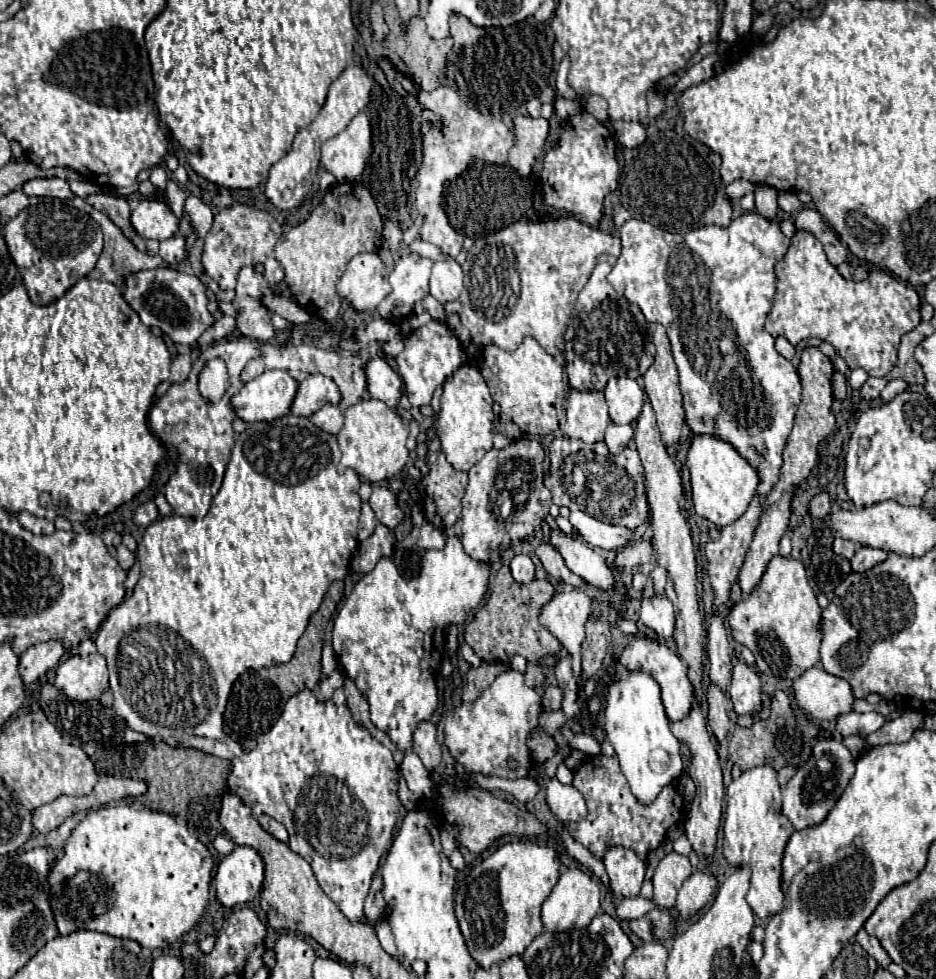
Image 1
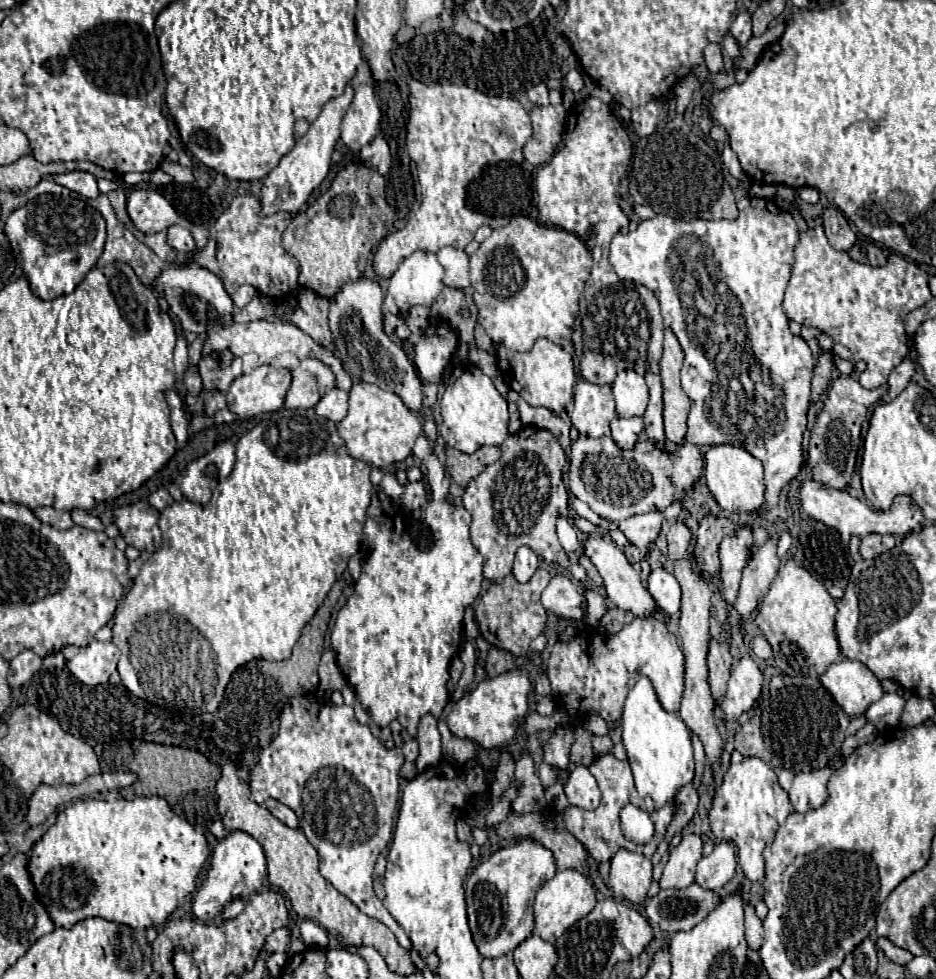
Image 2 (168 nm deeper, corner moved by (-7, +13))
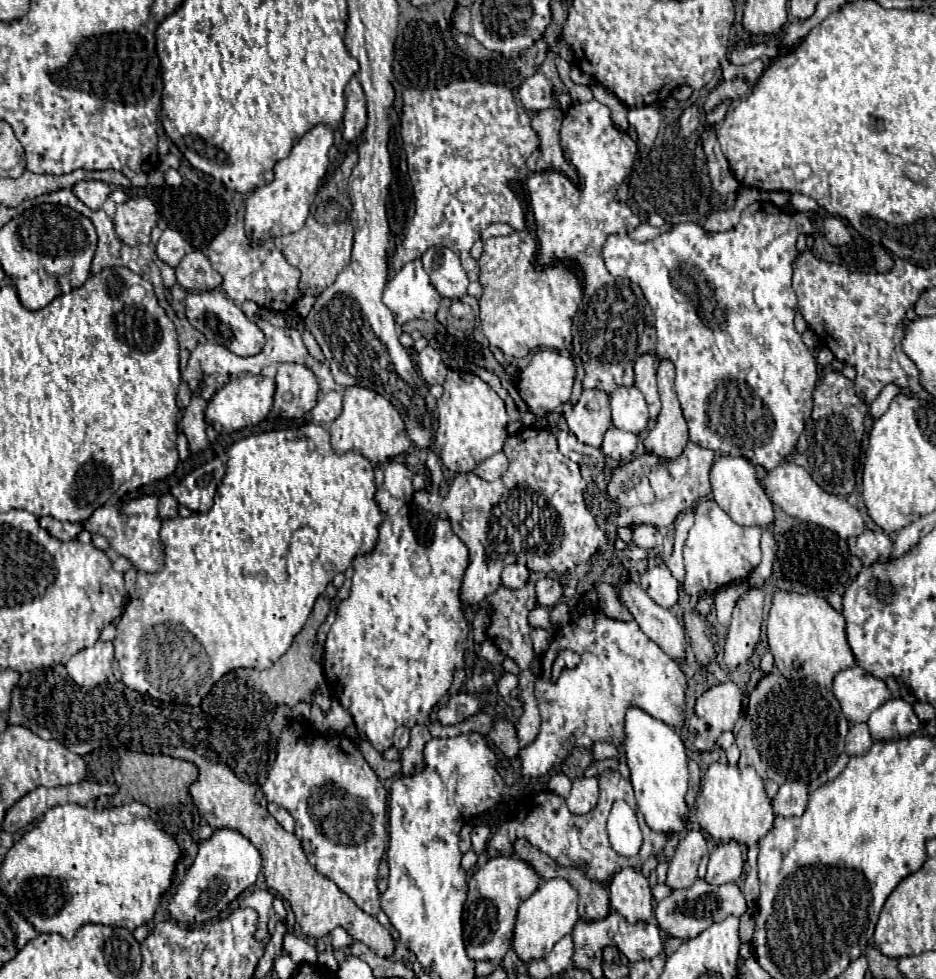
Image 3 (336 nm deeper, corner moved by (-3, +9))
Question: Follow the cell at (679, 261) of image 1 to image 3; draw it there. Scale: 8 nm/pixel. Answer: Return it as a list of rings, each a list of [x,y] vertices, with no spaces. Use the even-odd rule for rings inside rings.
[[[754,202],[746,210],[742,210],[738,226],[732,230],[726,230],[726,232],[712,234],[694,222],[684,222],[684,224],[674,224],[668,232],[662,232],[660,236],[656,236],[650,242],[636,242],[636,240],[628,238],[626,234],[608,236],[608,240],[602,248],[608,272],[612,276],[620,276],[620,278],[628,278],[628,280],[636,282],[642,288],[650,308],[656,314],[656,336],[658,336],[656,354],[660,360],[670,358],[676,366],[676,392],[678,392],[678,400],[682,404],[684,418],[690,428],[690,442],[700,444],[702,448],[708,448],[716,454],[744,456],[750,462],[762,466],[764,470],[774,470],[776,466],[792,460],[798,436],[802,434],[804,424],[812,414],[812,392],[814,392],[814,386],[818,380],[816,360],[814,360],[812,352],[804,346],[800,334],[794,330],[794,324],[792,324],[794,316],[796,316],[796,296],[790,286],[792,260],[798,254],[796,238],[798,238],[798,234],[812,234],[812,232],[814,232],[814,224],[810,222],[808,212],[784,212],[782,208],[772,206],[770,202]]]

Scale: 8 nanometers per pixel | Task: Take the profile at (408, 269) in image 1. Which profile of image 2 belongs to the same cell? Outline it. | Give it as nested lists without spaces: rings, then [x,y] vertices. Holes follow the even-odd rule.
[[[416,250],[414,254],[410,254],[402,264],[400,268],[390,276],[390,286],[388,286],[388,292],[386,292],[386,308],[396,314],[396,316],[406,316],[408,310],[416,304],[422,304],[422,306],[430,306],[436,296],[442,292],[444,284],[442,284],[442,276],[444,276],[444,270],[442,266],[438,264],[436,260],[436,254],[432,252],[424,252],[424,250]]]

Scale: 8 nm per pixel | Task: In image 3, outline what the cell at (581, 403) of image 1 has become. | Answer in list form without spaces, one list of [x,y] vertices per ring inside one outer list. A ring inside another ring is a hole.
[[[582,390],[572,414],[566,420],[570,432],[580,442],[600,448],[604,432],[612,426],[608,394],[602,390]]]

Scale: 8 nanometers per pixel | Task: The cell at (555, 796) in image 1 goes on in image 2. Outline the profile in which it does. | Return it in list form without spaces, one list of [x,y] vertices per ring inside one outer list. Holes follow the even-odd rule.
[[[576,766],[572,770],[568,782],[564,784],[564,792],[572,806],[584,810],[594,810],[600,804],[600,788],[586,766]]]

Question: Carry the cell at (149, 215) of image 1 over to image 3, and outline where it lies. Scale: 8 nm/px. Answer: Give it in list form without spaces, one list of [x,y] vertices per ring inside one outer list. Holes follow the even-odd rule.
[[[136,196],[118,204],[114,226],[120,240],[128,246],[148,244],[150,232],[158,222],[158,210],[146,196]]]

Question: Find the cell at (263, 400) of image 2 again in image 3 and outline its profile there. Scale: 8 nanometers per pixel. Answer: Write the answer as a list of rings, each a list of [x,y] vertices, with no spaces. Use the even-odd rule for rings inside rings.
[[[242,374],[240,378],[232,378],[208,402],[206,420],[210,420],[212,424],[220,424],[222,426],[222,432],[226,432],[226,434],[230,434],[234,430],[240,430],[240,428],[246,428],[246,426],[252,426],[252,424],[258,424],[272,410],[274,390],[276,390],[276,382],[272,378],[266,378],[266,376]]]

